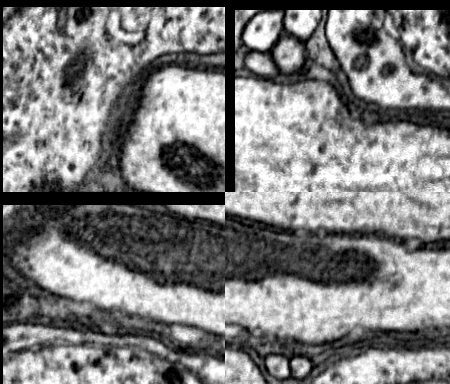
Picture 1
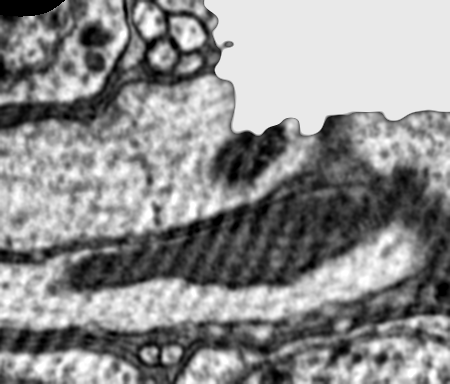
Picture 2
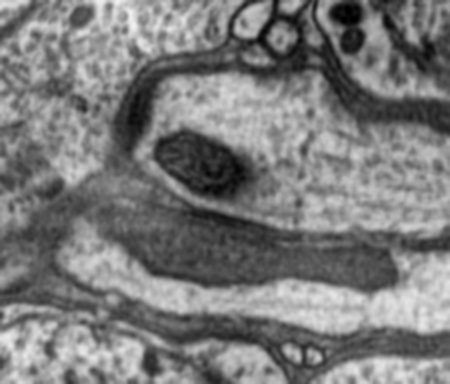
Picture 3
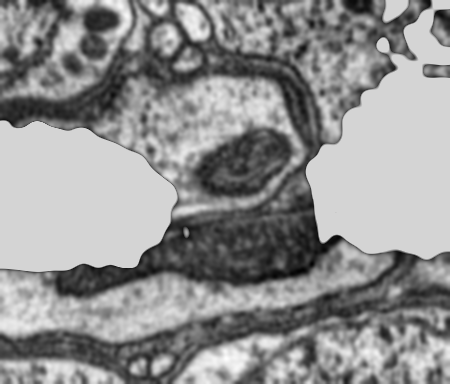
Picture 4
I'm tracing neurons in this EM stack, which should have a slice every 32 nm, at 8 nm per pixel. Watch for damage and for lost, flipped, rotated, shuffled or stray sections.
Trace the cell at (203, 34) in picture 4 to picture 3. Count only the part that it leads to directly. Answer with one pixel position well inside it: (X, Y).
(250, 24)

